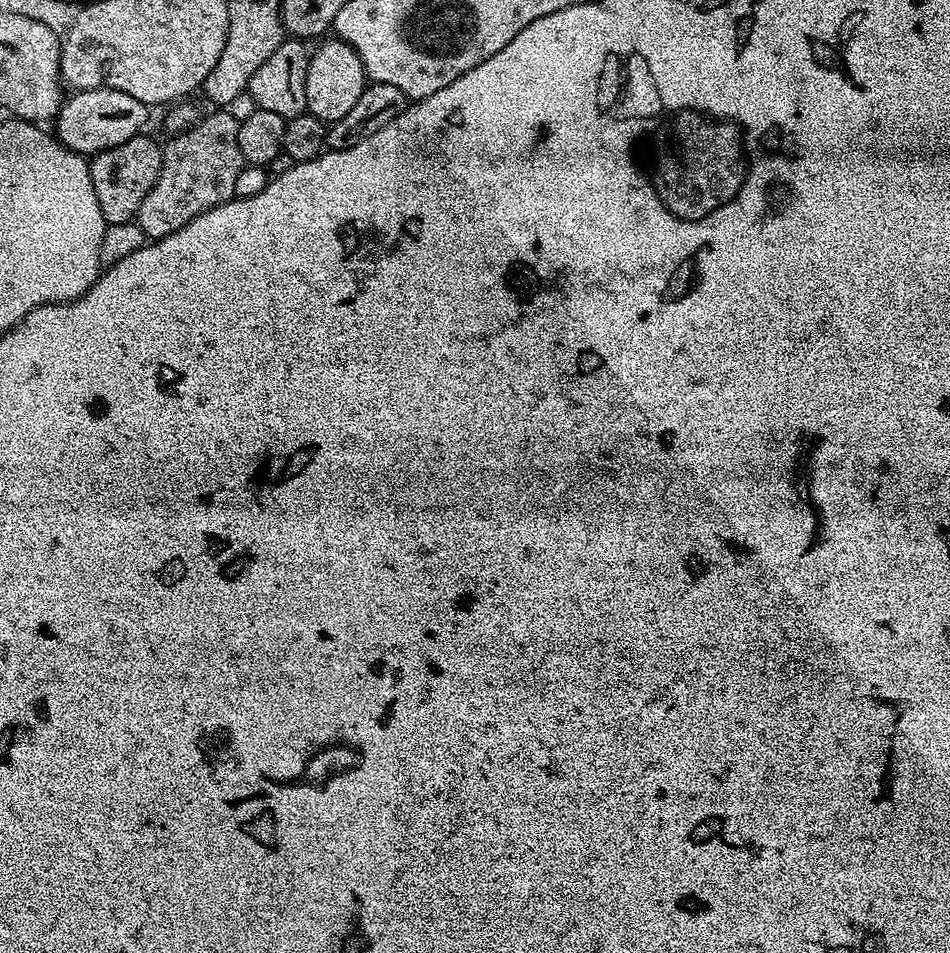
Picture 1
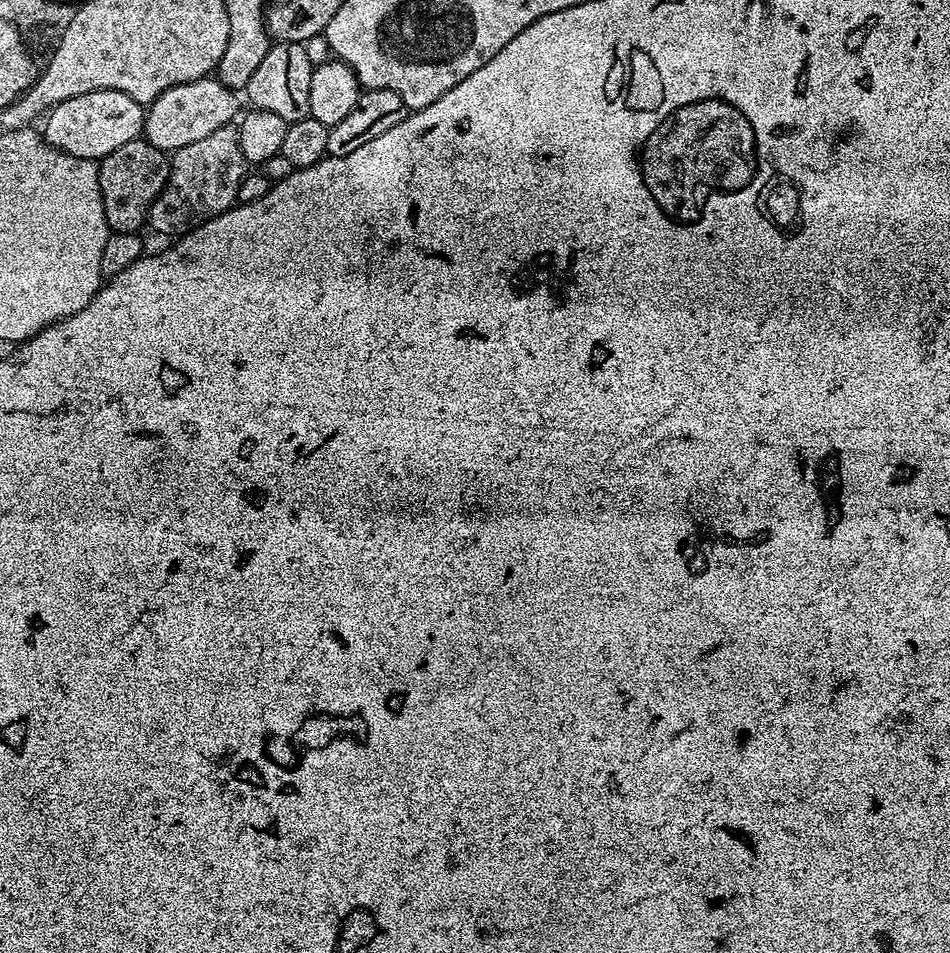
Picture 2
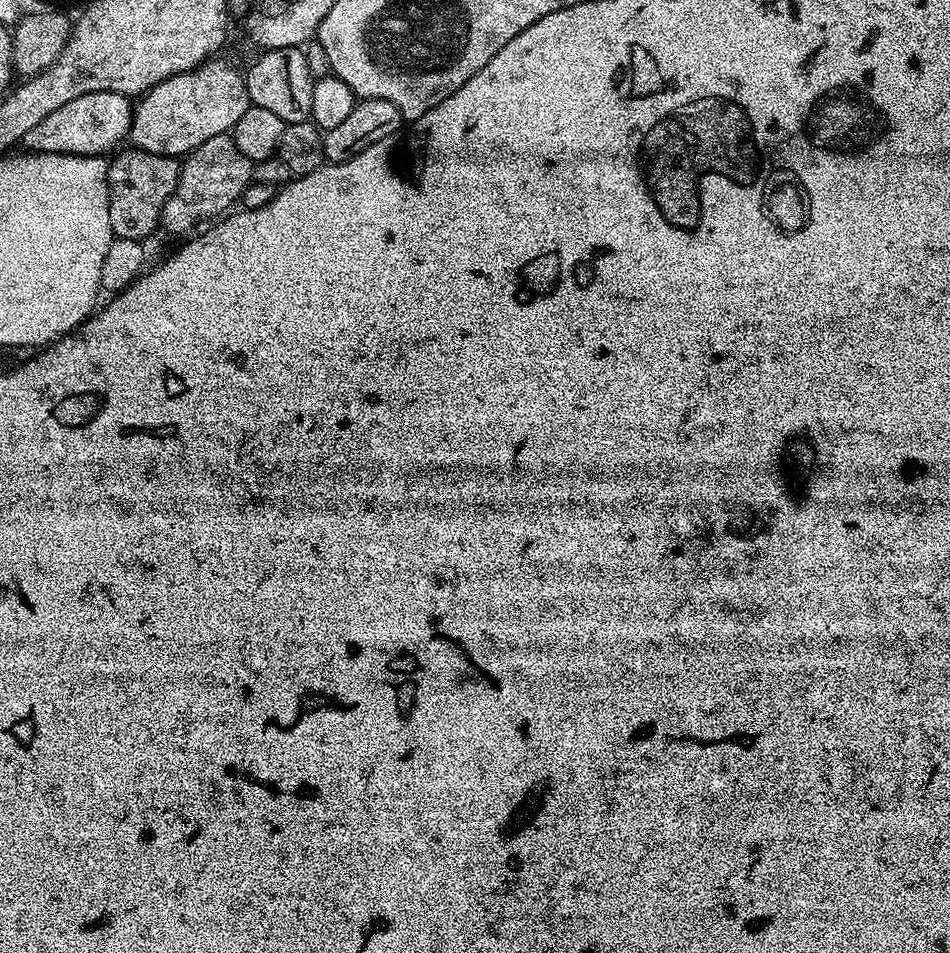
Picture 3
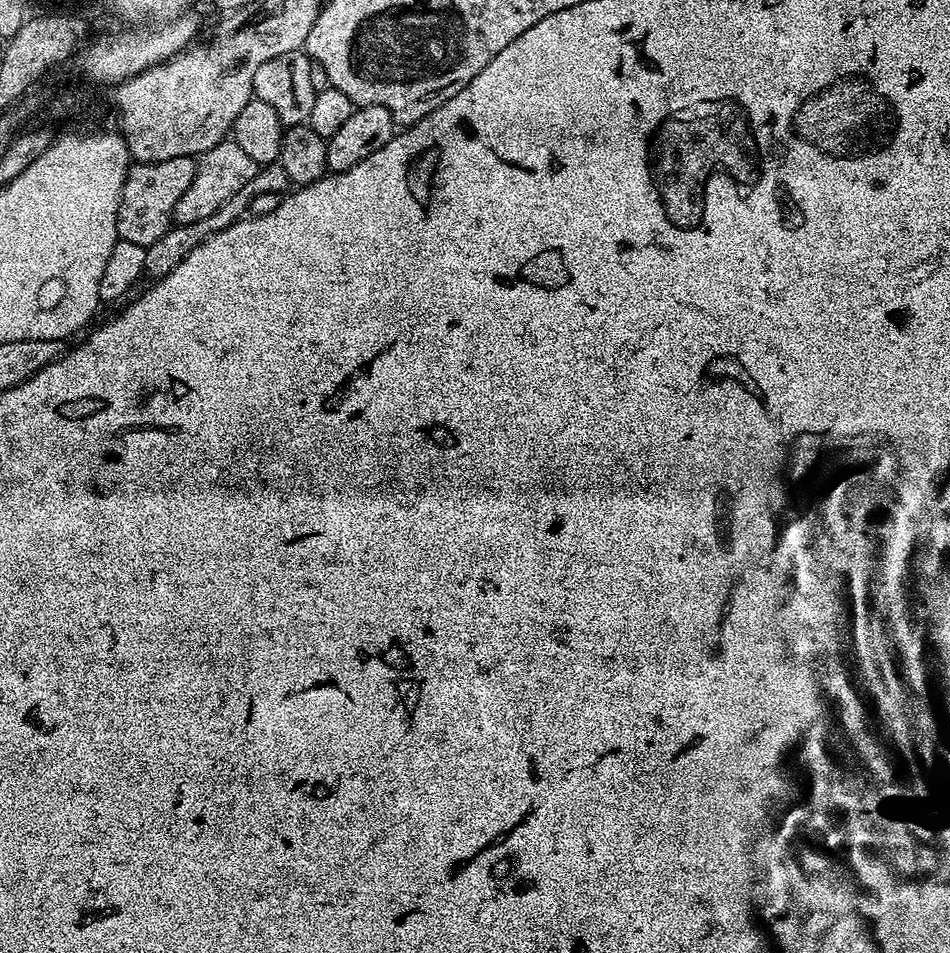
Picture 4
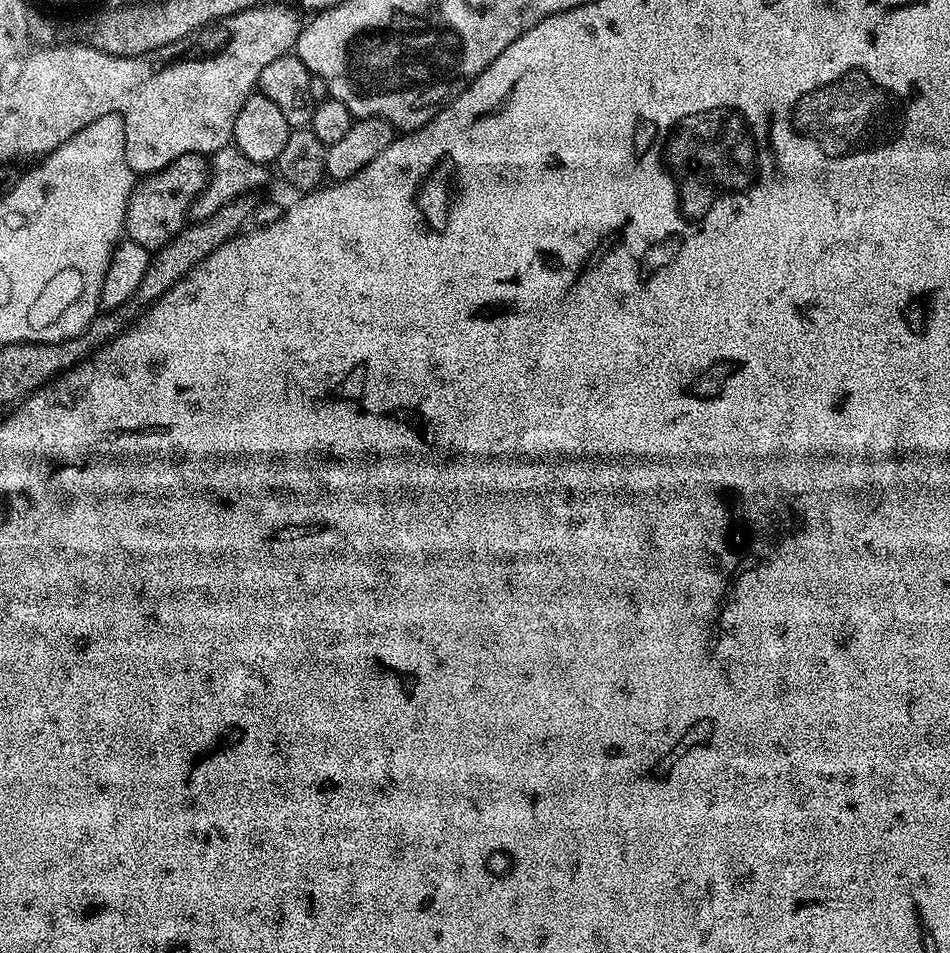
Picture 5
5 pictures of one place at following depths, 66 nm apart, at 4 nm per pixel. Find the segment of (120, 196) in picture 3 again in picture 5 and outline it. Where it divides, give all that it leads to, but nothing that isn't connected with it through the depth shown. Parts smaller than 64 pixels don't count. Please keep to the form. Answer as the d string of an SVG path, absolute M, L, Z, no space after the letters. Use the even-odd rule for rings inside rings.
M182 154L182 158L174 158L174 162L170 162L162 170L157 172L149 172L143 177L144 180L133 187L128 205L126 206L126 214L124 215L124 232L127 239L138 242L138 246L155 250L166 246L166 242L170 242L170 238L174 238L184 228L186 221L189 219L192 211L192 204L198 198L198 194L204 187L208 185L208 174L210 171L210 160L204 154Z

